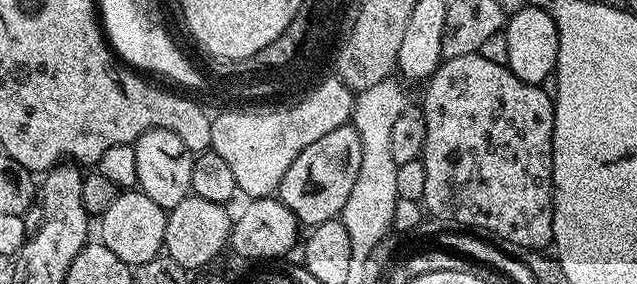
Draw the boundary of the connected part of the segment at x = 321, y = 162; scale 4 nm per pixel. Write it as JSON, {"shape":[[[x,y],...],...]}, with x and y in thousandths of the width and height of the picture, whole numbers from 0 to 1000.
{"shape":[[[553,440],[520,454],[520,468],[501,482],[501,496],[488,496],[488,511],[482,511],[482,525],[457,567],[457,595],[444,609],[444,637],[433,683],[441,715],[457,736],[468,789],[479,796],[480,785],[480,803],[495,803],[515,771],[534,761],[556,662],[567,563],[565,482],[559,454]]]}

